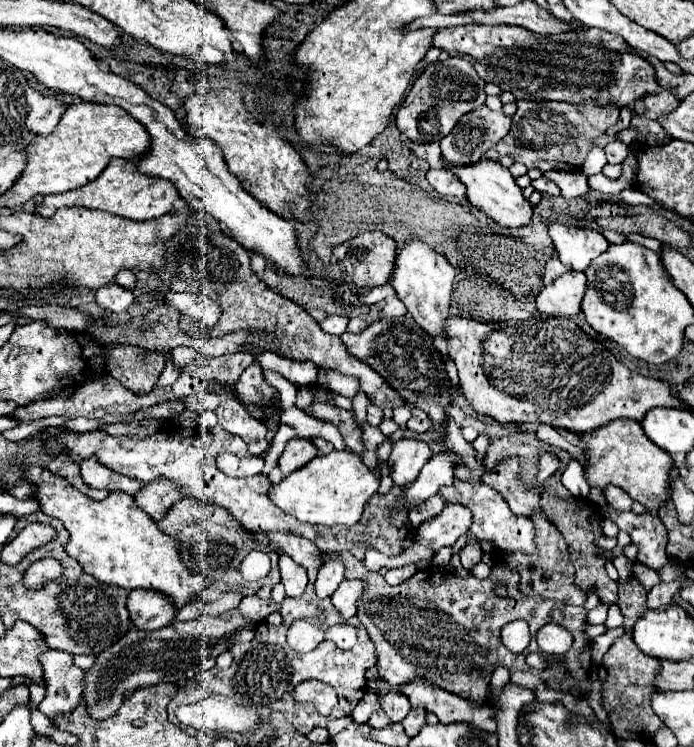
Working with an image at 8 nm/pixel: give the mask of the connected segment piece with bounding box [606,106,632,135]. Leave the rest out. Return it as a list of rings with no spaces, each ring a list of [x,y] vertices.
[[[625,106],[624,108],[620,108],[619,110],[620,115],[618,118],[618,122],[616,126],[613,126],[606,132],[607,135],[614,135],[616,132],[619,132],[620,130],[623,130],[630,125],[630,120],[632,118],[630,117],[630,106]]]

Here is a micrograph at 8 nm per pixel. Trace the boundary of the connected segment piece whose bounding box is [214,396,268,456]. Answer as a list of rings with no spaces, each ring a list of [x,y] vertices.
[[[236,396],[224,400],[214,412],[218,416],[218,424],[224,430],[244,438],[244,442],[248,444],[248,452],[252,456],[258,456],[268,448],[266,426],[254,416],[250,416],[250,412],[244,408],[244,404]]]

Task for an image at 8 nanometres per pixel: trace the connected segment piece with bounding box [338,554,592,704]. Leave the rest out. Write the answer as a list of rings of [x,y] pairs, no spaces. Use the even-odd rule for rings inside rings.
[[[340,554],[338,556],[344,566],[346,566],[346,578],[348,580],[362,580],[366,582],[366,592],[360,600],[360,606],[358,606],[358,618],[360,622],[366,626],[366,630],[370,632],[370,640],[374,642],[376,646],[376,654],[378,654],[378,672],[380,676],[392,684],[392,686],[404,686],[404,684],[410,684],[414,682],[416,678],[422,678],[422,680],[428,680],[440,688],[446,688],[448,692],[454,692],[462,698],[468,698],[468,700],[474,700],[478,704],[484,704],[488,698],[486,698],[486,692],[488,692],[488,674],[492,674],[494,666],[496,664],[502,664],[506,666],[508,670],[528,670],[528,664],[524,660],[526,654],[514,654],[510,652],[502,640],[500,640],[500,630],[506,622],[512,622],[516,618],[522,618],[530,624],[530,634],[532,634],[532,640],[530,640],[530,646],[526,648],[526,652],[534,652],[536,650],[536,640],[534,640],[534,634],[540,626],[544,626],[548,620],[554,620],[558,624],[562,624],[564,628],[568,628],[574,636],[574,646],[570,652],[566,652],[564,656],[552,660],[550,664],[550,676],[554,676],[556,680],[564,674],[564,672],[574,672],[574,678],[576,680],[582,680],[588,676],[588,668],[592,666],[592,642],[586,638],[586,628],[588,628],[588,622],[586,622],[586,608],[578,608],[578,606],[566,606],[566,604],[560,604],[556,600],[548,600],[548,598],[542,598],[542,596],[528,596],[528,594],[522,594],[520,592],[520,574],[516,568],[510,568],[506,562],[500,562],[492,568],[492,574],[484,580],[474,578],[474,576],[468,576],[468,578],[460,578],[456,574],[444,574],[444,572],[436,572],[434,568],[426,568],[426,570],[418,570],[410,580],[406,580],[404,584],[400,586],[390,586],[378,572],[368,572],[364,570],[362,562],[354,560],[354,556],[350,554]],[[496,586],[504,586],[508,596],[502,598],[502,596],[496,596],[492,590]],[[560,660],[568,660],[568,670],[566,666],[560,662]]]

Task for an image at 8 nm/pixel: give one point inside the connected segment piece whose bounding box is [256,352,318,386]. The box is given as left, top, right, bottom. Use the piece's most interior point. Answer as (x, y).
(300, 373)

